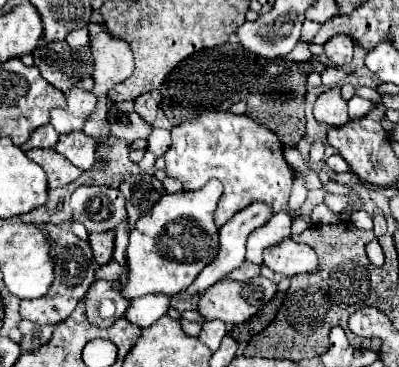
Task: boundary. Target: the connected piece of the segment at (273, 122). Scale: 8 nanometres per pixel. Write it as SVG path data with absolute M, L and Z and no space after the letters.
M228 41L220 47L196 51L172 69L160 87L162 109L170 123L178 125L188 119L188 113L228 111L236 101L244 101L248 105L248 117L274 131L284 147L294 147L304 137L306 77L312 71L322 73L324 69L318 61L292 63L280 57L264 59L236 41Z

